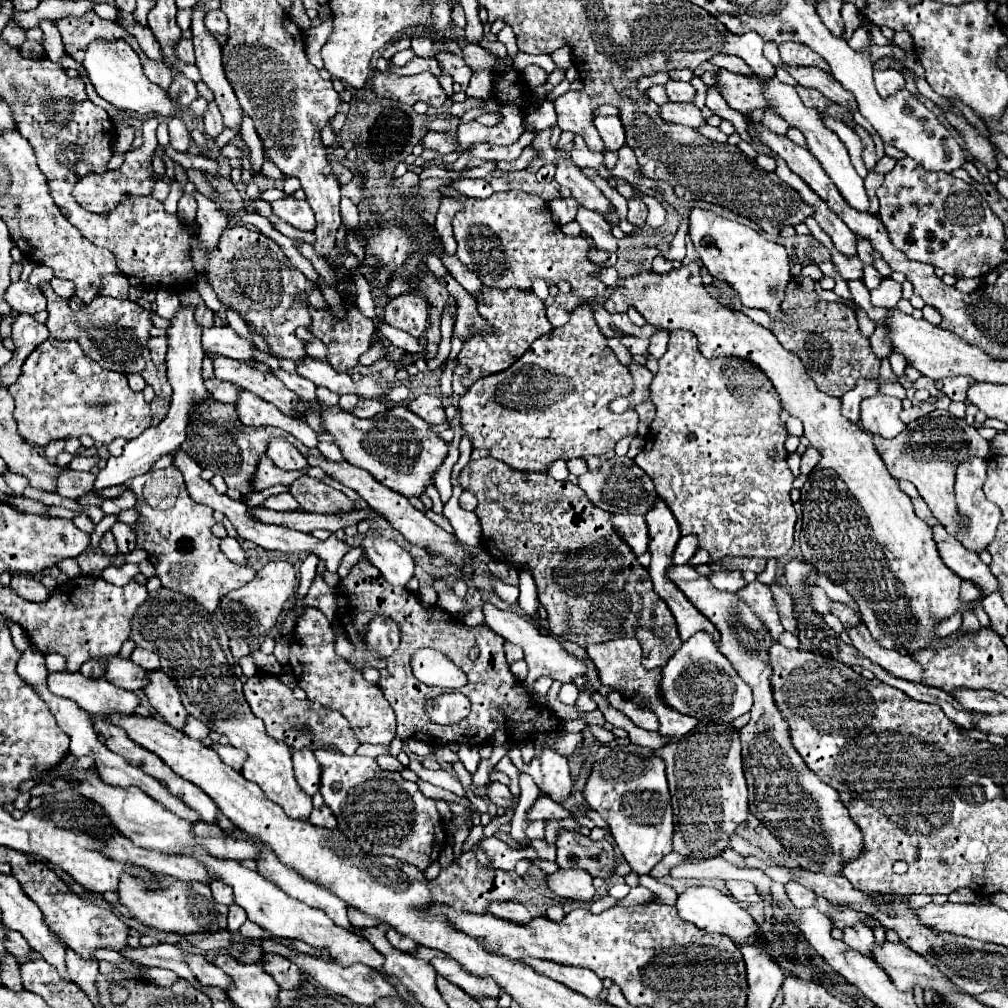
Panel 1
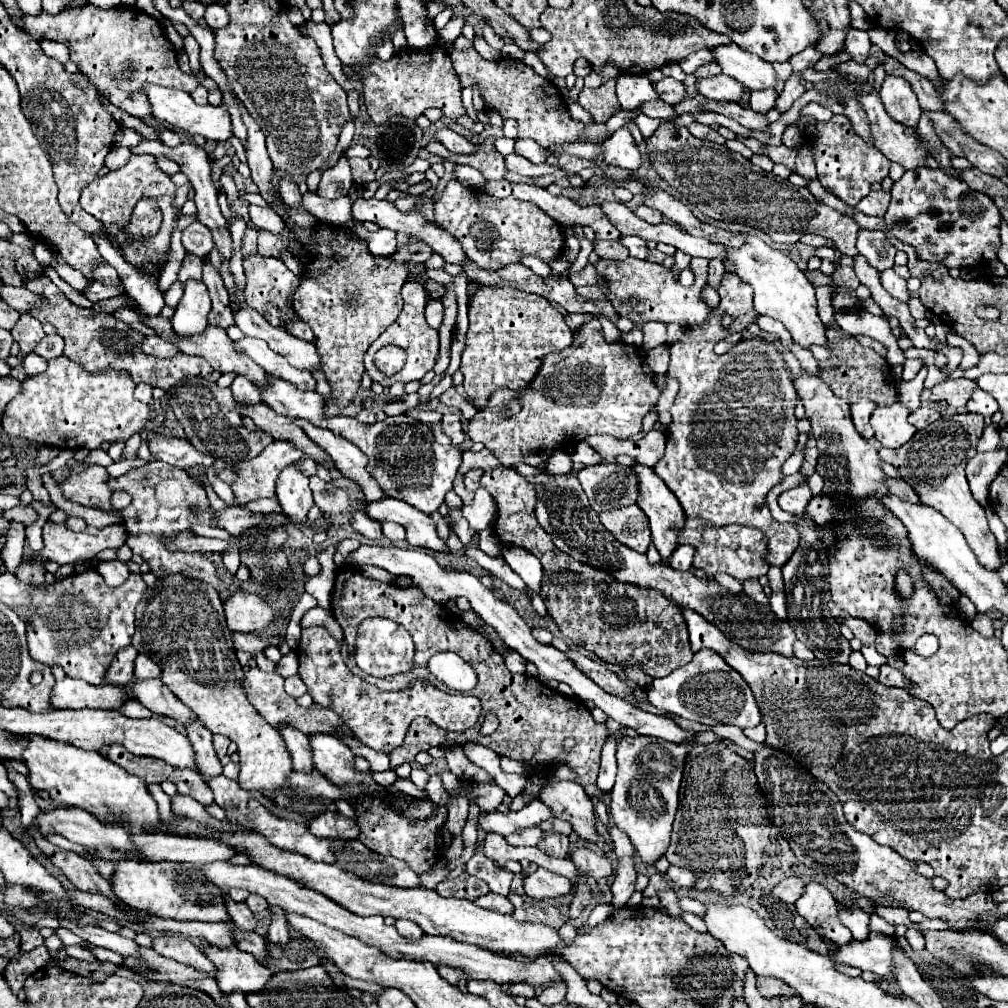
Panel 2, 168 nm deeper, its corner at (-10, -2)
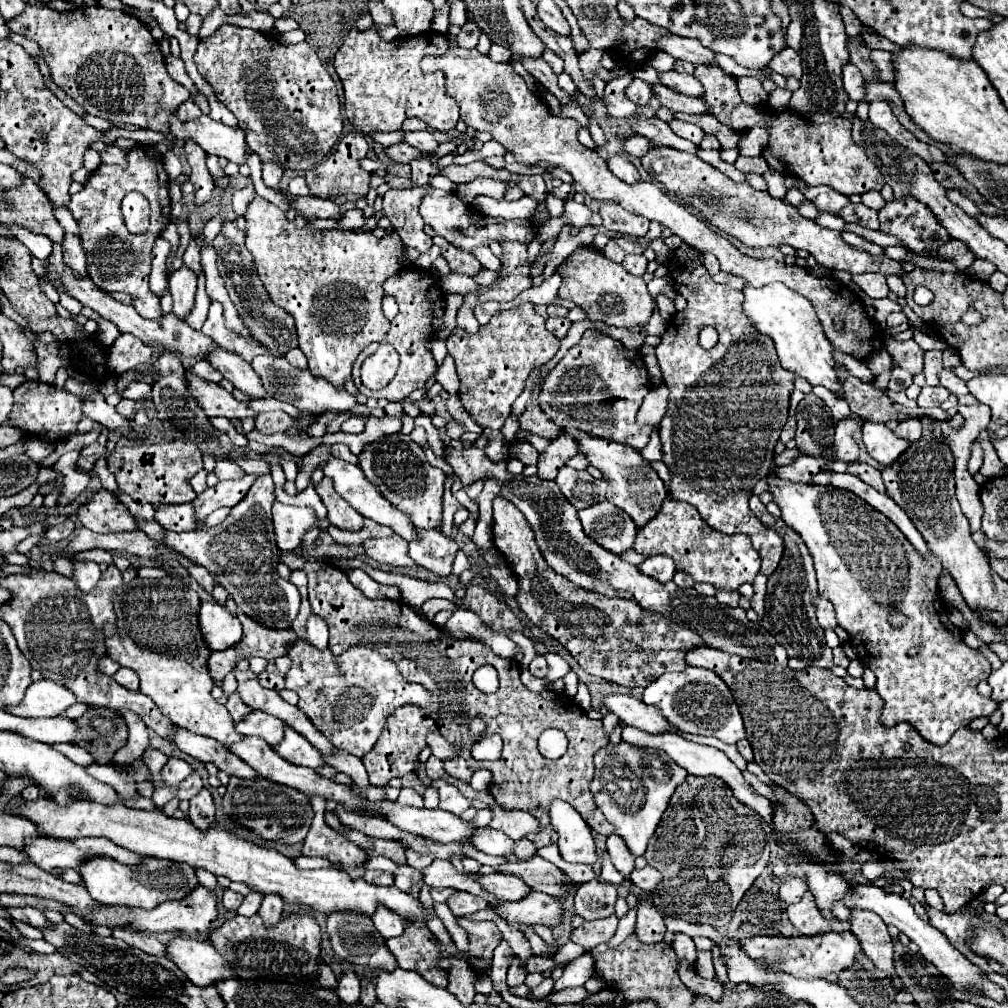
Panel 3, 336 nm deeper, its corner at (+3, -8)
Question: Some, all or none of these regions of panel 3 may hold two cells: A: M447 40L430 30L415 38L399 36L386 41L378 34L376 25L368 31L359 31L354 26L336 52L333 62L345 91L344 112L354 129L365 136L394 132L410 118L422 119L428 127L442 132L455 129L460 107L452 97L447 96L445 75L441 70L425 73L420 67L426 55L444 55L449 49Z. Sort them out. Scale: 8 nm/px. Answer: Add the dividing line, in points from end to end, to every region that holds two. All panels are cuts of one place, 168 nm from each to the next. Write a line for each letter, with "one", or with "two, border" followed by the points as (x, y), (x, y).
A: one

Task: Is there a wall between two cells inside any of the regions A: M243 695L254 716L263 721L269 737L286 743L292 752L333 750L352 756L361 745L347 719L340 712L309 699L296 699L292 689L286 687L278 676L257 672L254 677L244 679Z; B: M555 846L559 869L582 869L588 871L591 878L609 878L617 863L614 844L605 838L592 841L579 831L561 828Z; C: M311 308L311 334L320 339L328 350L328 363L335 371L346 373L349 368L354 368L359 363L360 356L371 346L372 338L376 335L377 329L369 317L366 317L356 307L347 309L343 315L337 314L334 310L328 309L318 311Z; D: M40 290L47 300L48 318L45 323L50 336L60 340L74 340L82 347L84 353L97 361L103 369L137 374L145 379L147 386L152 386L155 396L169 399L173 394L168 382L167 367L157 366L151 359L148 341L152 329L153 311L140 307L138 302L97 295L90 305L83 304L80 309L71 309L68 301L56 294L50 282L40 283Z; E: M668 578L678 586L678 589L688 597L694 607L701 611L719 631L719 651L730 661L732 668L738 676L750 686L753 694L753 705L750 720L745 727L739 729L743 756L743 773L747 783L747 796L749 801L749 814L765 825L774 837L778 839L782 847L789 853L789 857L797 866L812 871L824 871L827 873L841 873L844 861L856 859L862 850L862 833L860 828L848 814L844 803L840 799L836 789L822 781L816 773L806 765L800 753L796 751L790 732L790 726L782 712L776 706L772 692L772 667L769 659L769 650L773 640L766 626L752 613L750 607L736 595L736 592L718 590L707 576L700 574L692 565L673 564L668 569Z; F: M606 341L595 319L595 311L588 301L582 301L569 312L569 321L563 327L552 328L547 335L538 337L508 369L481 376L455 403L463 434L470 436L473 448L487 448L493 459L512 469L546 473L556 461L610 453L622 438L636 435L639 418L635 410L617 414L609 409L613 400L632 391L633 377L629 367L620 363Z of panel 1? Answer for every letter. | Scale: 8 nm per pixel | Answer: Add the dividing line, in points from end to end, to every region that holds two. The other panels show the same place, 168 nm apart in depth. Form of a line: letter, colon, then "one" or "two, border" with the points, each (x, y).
A: one
B: one
C: one
D: one
E: one
F: one

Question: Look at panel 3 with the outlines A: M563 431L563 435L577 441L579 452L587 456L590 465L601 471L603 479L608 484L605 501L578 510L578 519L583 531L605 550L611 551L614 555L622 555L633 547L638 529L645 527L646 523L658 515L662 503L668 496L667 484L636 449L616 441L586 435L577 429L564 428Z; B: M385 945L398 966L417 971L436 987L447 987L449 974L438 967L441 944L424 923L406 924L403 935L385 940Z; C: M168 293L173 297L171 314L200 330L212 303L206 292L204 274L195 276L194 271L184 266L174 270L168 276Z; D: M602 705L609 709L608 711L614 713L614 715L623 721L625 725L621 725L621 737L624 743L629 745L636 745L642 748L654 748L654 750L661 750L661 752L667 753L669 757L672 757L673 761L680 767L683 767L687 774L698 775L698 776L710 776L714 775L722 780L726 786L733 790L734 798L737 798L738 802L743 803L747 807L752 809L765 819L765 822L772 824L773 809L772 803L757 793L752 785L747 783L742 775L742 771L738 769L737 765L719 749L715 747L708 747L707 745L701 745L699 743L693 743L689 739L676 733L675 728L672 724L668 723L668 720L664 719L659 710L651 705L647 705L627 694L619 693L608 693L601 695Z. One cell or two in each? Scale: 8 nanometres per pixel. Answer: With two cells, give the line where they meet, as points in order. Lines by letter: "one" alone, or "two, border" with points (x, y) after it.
A: two, border (606, 500), (618, 506), (632, 520), (637, 530)
B: one
C: two, border (198, 276), (194, 304), (184, 318), (185, 320)
D: two, border (625, 725), (635, 726), (650, 733), (674, 731)

